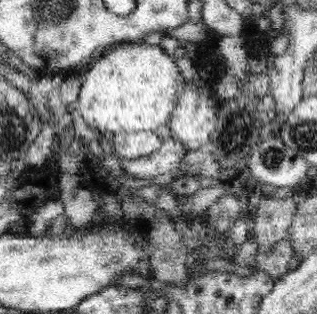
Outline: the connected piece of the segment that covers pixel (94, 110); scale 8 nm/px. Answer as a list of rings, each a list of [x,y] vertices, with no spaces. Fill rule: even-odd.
[[[123,44],[101,51],[88,64],[83,73],[82,87],[78,98],[78,112],[85,123],[93,129],[98,129],[105,138],[111,141],[118,132],[155,131],[167,126],[173,111],[178,107],[180,98],[186,89],[185,79],[177,67],[173,57],[165,54],[158,45]]]

